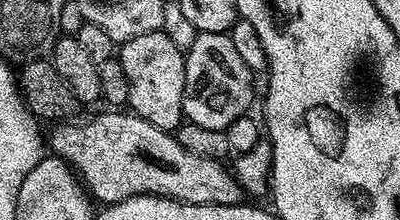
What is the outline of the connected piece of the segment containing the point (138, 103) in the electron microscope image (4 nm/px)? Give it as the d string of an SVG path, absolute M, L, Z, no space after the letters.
M162 31L138 35L138 39L123 42L118 49L118 60L128 80L127 108L135 116L146 119L159 129L174 131L185 120L184 115L184 58L185 50L178 48L174 39Z

